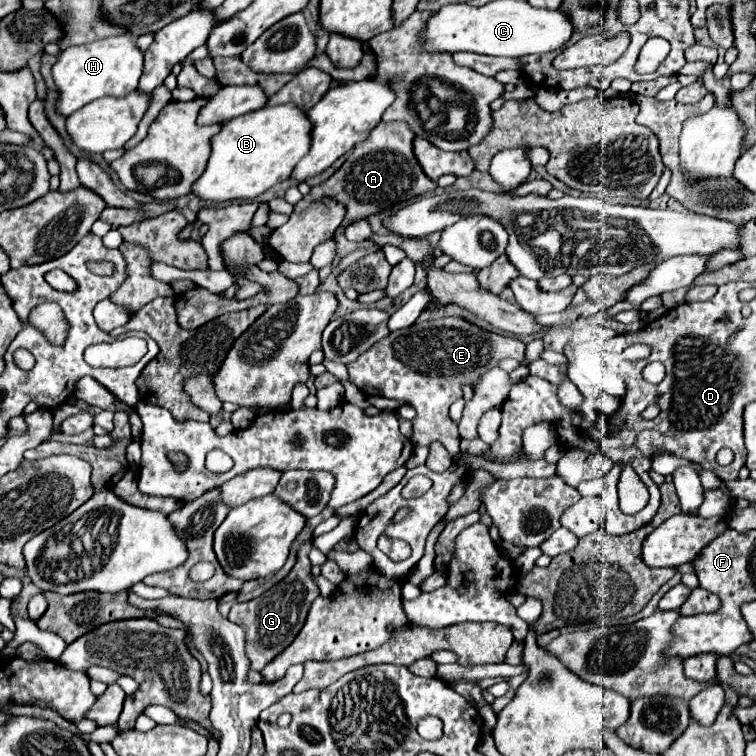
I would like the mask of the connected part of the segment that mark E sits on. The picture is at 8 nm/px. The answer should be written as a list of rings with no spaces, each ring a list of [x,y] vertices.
[[[442,317],[422,323],[418,321],[406,329],[390,333],[346,367],[350,379],[364,395],[384,395],[416,409],[411,437],[414,445],[428,447],[432,441],[442,441],[452,455],[458,455],[460,435],[458,427],[448,417],[448,407],[462,399],[464,385],[474,387],[486,371],[498,367],[506,357],[524,363],[526,345],[514,337],[484,331],[460,317]]]

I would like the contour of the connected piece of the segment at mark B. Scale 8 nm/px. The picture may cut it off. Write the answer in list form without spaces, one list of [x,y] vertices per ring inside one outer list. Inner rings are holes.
[[[286,103],[250,111],[224,123],[222,131],[212,137],[212,155],[202,177],[192,183],[192,195],[212,203],[256,199],[276,183],[286,181],[308,147],[308,117],[296,105]]]

